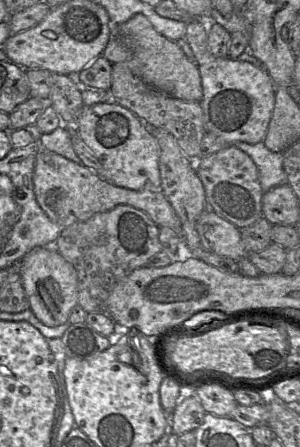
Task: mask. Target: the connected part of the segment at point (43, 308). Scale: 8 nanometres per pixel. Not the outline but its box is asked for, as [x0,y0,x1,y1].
[17,247,78,327]

